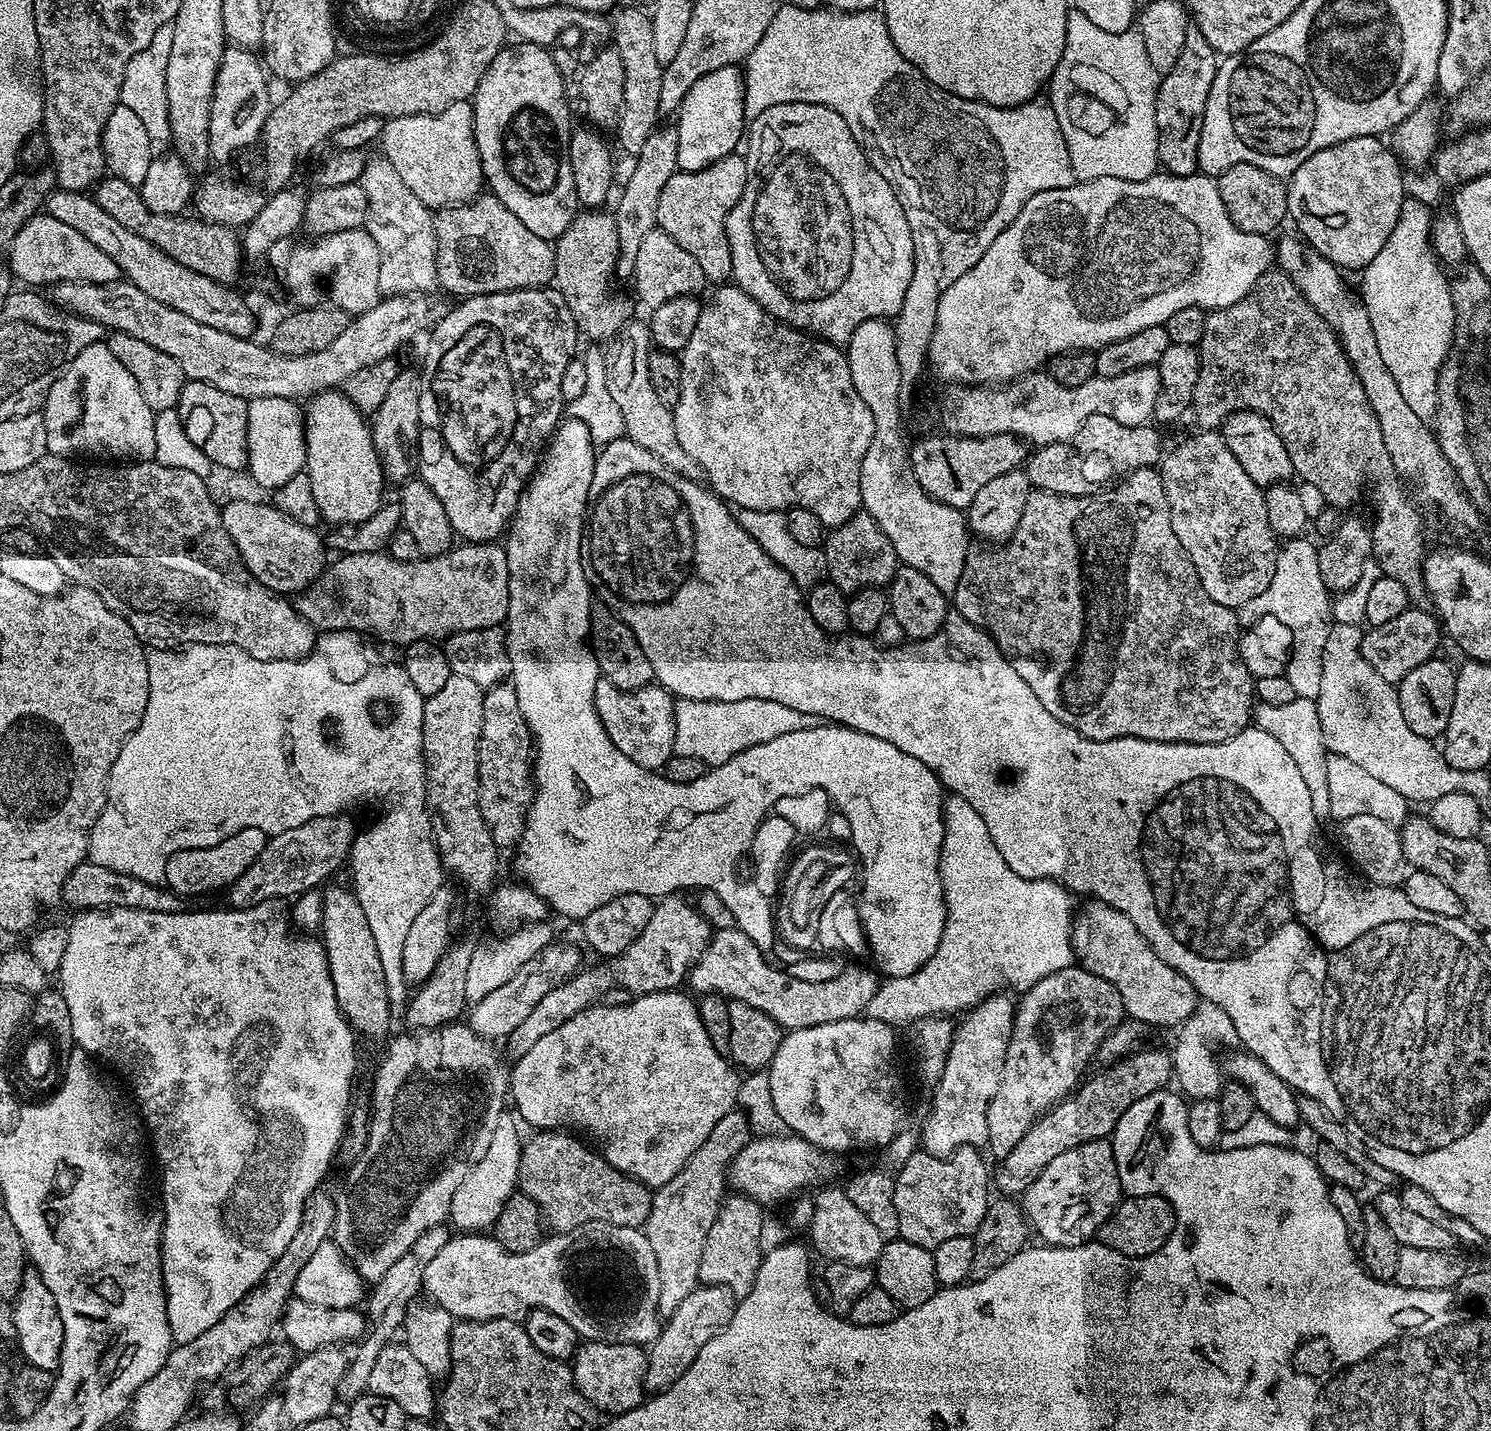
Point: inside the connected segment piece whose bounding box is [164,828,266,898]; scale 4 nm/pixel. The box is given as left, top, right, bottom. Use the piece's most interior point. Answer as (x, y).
(191, 871)

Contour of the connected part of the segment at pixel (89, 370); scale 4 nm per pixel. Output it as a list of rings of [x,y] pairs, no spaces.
[[[107,343],[86,346],[66,365],[54,386],[50,386],[42,415],[46,422],[46,446],[53,456],[80,458],[83,452],[89,452],[92,458],[139,462],[156,455],[156,413],[146,406],[138,382],[134,382],[130,370],[114,358]]]

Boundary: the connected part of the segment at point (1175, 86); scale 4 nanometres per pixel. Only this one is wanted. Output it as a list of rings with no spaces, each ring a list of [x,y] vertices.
[[[1189,26],[1186,42],[1178,62],[1163,73],[1156,95],[1154,118],[1158,126],[1159,167],[1169,176],[1195,176],[1198,172],[1198,138],[1202,134],[1202,118],[1206,110],[1206,98],[1210,98],[1210,86],[1218,67],[1218,53],[1212,49],[1202,30]]]

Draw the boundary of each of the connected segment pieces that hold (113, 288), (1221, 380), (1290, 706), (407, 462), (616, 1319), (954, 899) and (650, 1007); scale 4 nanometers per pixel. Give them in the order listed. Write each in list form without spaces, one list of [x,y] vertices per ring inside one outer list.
[[[118,278],[109,284],[62,280],[51,285],[50,292],[51,303],[58,308],[74,316],[85,316],[88,320],[98,322],[109,333],[134,334],[134,338],[142,338],[142,342],[154,346],[154,350],[170,354],[170,358],[174,358],[178,366],[182,366],[182,374],[188,380],[210,382],[210,386],[218,386],[218,390],[226,390],[226,394],[238,394],[247,401],[254,398],[286,398],[299,401],[300,396],[310,398],[317,392],[339,389],[346,382],[346,378],[350,378],[350,374],[366,370],[366,366],[374,366],[374,362],[395,357],[396,350],[407,340],[414,339],[419,332],[427,333],[435,328],[446,311],[446,304],[435,300],[435,295],[432,294],[413,292],[407,296],[384,296],[380,303],[370,310],[353,315],[345,330],[330,346],[301,356],[285,356],[273,351],[271,347],[263,348],[262,345],[255,344],[255,339],[247,336],[235,336],[226,334],[226,330],[214,330],[214,326],[202,326],[202,322],[194,322],[194,318],[182,314],[182,310],[174,310],[174,306],[166,306],[166,302],[157,302],[156,299],[150,298],[150,294],[142,294],[138,286],[129,284],[124,278]]]
[[[1269,270],[1265,272],[1264,277],[1248,291],[1246,298],[1234,302],[1234,306],[1230,306],[1229,308],[1218,308],[1209,311],[1206,315],[1206,326],[1202,330],[1202,338],[1198,345],[1198,351],[1200,354],[1200,369],[1198,370],[1198,383],[1194,385],[1194,398],[1192,399],[1190,412],[1191,415],[1196,415],[1196,420],[1200,423],[1199,427],[1201,429],[1219,429],[1221,425],[1223,425],[1226,417],[1235,412],[1257,412],[1258,414],[1262,414],[1271,422],[1274,430],[1278,430],[1278,438],[1282,438],[1282,446],[1286,446],[1286,454],[1290,454],[1293,473],[1295,473],[1297,477],[1301,476],[1310,487],[1317,488],[1317,490],[1320,491],[1321,498],[1324,499],[1322,501],[1325,505],[1339,510],[1346,510],[1351,504],[1359,502],[1360,484],[1367,482],[1368,467],[1372,464],[1372,480],[1376,483],[1372,488],[1372,492],[1376,495],[1377,500],[1377,520],[1374,522],[1371,521],[1370,524],[1372,529],[1372,556],[1379,567],[1379,571],[1383,573],[1383,575],[1394,578],[1394,582],[1402,582],[1402,586],[1406,586],[1409,601],[1420,602],[1420,599],[1425,599],[1424,557],[1426,555],[1426,547],[1424,548],[1424,528],[1420,525],[1421,509],[1413,503],[1409,493],[1405,491],[1405,489],[1405,493],[1400,489],[1402,484],[1394,470],[1394,462],[1390,458],[1388,451],[1384,449],[1382,430],[1378,426],[1378,418],[1366,398],[1366,390],[1362,390],[1362,382],[1358,382],[1358,374],[1354,374],[1354,370],[1346,358],[1344,347],[1342,347],[1340,341],[1336,339],[1336,333],[1321,321],[1320,315],[1314,310],[1314,306],[1310,306],[1310,302],[1306,302],[1306,298],[1294,286],[1294,282],[1289,276],[1279,270]]]
[[[1296,697],[1281,706],[1259,703],[1253,711],[1253,721],[1255,727],[1273,735],[1285,747],[1290,758],[1297,764],[1298,770],[1301,771],[1302,779],[1305,781],[1307,789],[1309,789],[1311,810],[1314,811],[1314,816],[1320,822],[1324,822],[1324,819],[1328,820],[1331,817],[1328,782],[1326,780],[1328,751],[1323,744],[1316,701]]]
[[[401,367],[400,372],[390,382],[390,391],[386,398],[382,398],[382,406],[374,413],[370,420],[372,441],[384,467],[385,481],[394,482],[399,486],[413,475],[414,465],[418,460],[418,445],[420,442],[420,391],[422,382],[417,369]]]
[[[586,1222],[569,1232],[558,1232],[541,1239],[538,1246],[534,1246],[525,1252],[507,1252],[499,1242],[488,1234],[456,1234],[434,1254],[430,1266],[426,1266],[424,1275],[425,1293],[429,1292],[431,1303],[442,1306],[457,1321],[462,1320],[510,1320],[527,1314],[534,1308],[550,1310],[550,1314],[558,1314],[558,1318],[570,1322],[574,1330],[585,1340],[601,1340],[611,1344],[639,1344],[641,1346],[651,1345],[662,1327],[662,1317],[658,1310],[658,1262],[654,1258],[654,1250],[650,1250],[650,1242],[644,1237],[643,1231],[630,1226],[614,1226],[610,1222]]]
[[[949,795],[944,801],[944,845],[940,851],[940,881],[944,887],[946,922],[934,954],[952,956],[952,968],[960,968],[960,972],[952,972],[952,980],[944,980],[944,988],[948,988],[948,992],[956,992],[956,996],[960,996],[960,1004],[966,1010],[979,1004],[987,996],[1012,990],[1008,988],[1030,989],[1042,978],[1046,978],[1046,974],[1073,967],[1073,893],[1059,880],[1027,880],[1014,874],[1014,870],[1006,866],[1006,858],[998,854],[998,846],[994,846],[994,838],[990,838],[986,822],[982,822],[974,806],[970,806],[970,802],[960,796]]]
[[[680,990],[651,992],[645,996],[628,998],[625,1004],[597,1002],[592,1007],[574,1014],[574,1018],[570,1018],[568,1022],[562,1022],[558,1030],[550,1030],[550,1034],[545,1034],[527,1054],[522,1054],[522,1058],[511,1065],[510,1100],[511,1103],[513,1100],[514,1108],[522,1112],[533,1130],[571,1130],[573,1133],[583,1134],[589,1141],[597,1140],[600,1143],[598,1151],[606,1162],[610,1162],[610,1166],[614,1166],[624,1176],[633,1176],[649,1190],[658,1189],[670,1182],[670,1178],[674,1178],[674,1174],[682,1170],[682,1166],[694,1154],[694,1150],[698,1150],[698,1146],[706,1142],[710,1130],[714,1130],[714,1125],[718,1123],[718,1118],[737,1107],[742,1081],[741,1073],[722,1053],[714,1050],[710,1034],[706,1034],[706,1026],[702,1026],[702,1018],[696,1009],[697,1001],[691,995],[683,996],[682,993]]]

